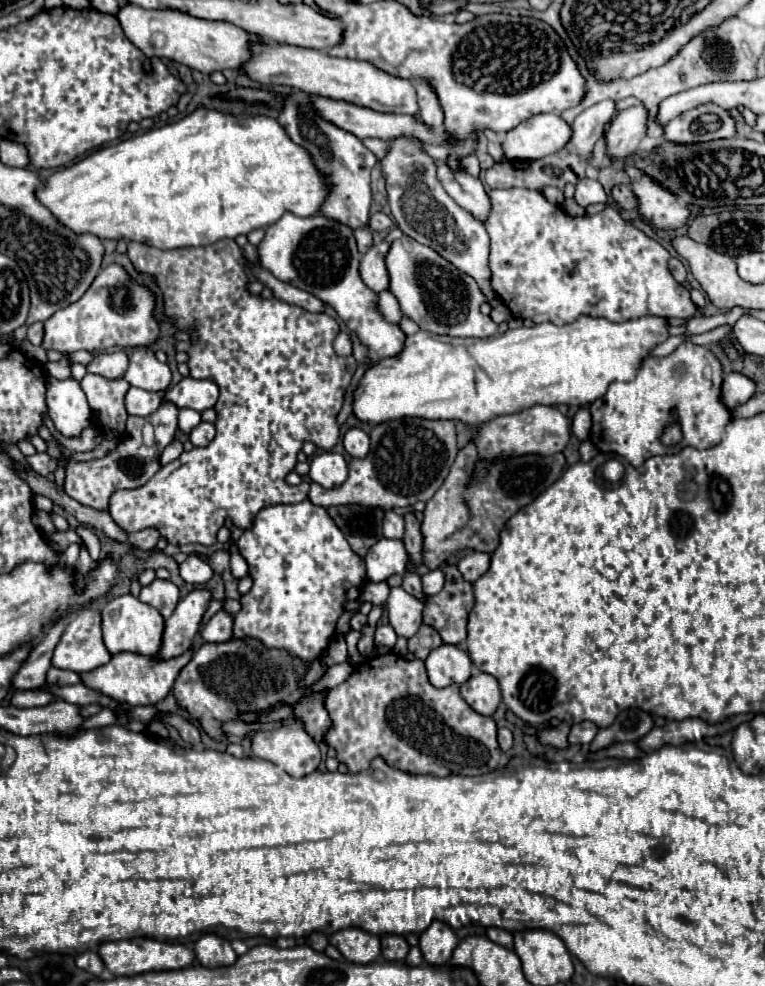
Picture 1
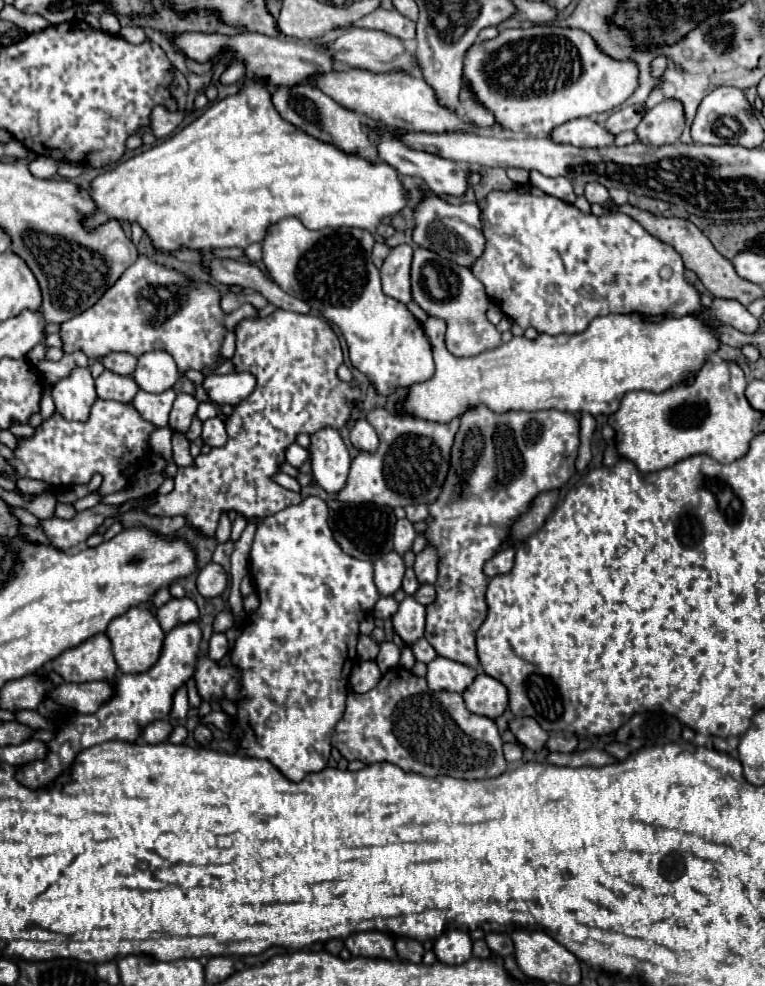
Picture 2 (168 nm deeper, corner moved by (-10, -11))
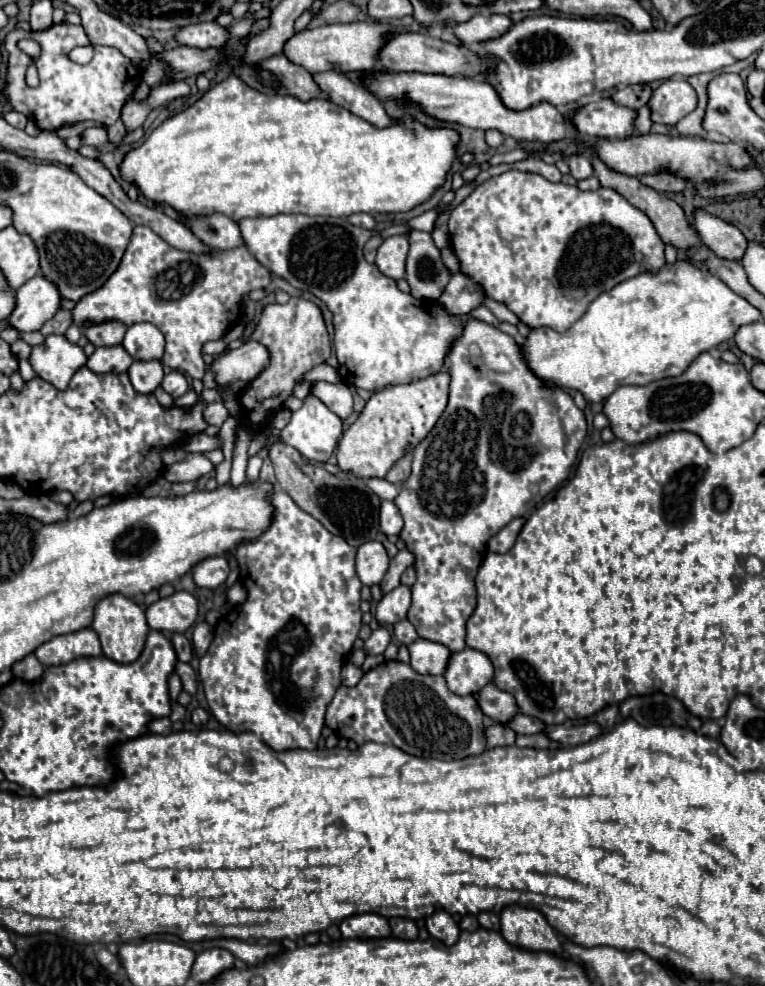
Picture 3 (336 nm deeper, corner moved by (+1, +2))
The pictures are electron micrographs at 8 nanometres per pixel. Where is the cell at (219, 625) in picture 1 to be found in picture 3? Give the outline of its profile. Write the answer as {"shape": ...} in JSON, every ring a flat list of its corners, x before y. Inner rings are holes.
{"shape":[[208,622,196,624,192,642,194,642,194,652,196,652,196,656,198,656,198,658,204,656,206,650,208,650,208,646,210,646,210,642,212,642,212,628,210,628]]}

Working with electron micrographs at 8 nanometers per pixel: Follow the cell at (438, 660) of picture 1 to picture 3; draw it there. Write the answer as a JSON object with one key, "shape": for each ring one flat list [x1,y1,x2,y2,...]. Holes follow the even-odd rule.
{"shape":[[418,638,408,644,410,650,410,666,418,674,444,674,450,658,450,650,438,642]]}

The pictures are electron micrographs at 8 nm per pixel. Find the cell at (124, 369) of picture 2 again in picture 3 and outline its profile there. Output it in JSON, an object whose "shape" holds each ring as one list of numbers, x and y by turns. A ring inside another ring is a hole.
{"shape":[[106,320,100,324,86,324,82,330,94,346,116,346,122,342,126,326,118,320]]}

